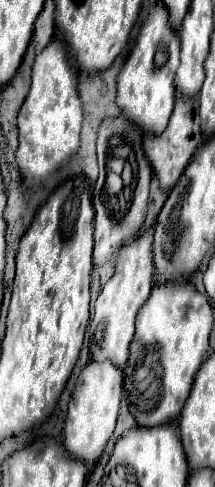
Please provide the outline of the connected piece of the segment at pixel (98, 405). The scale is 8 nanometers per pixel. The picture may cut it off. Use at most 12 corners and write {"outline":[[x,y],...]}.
{"outline":[[92,360],[64,424],[64,446],[90,470],[116,428],[122,372]]}

